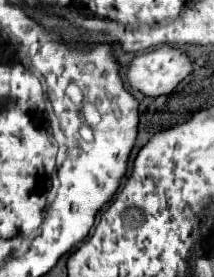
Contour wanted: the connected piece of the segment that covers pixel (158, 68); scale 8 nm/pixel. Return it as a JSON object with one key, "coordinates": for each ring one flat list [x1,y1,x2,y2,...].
{"coordinates":[[161,46,157,50,135,56,127,80,145,96,171,94,175,86,193,72,193,58,185,50]]}

